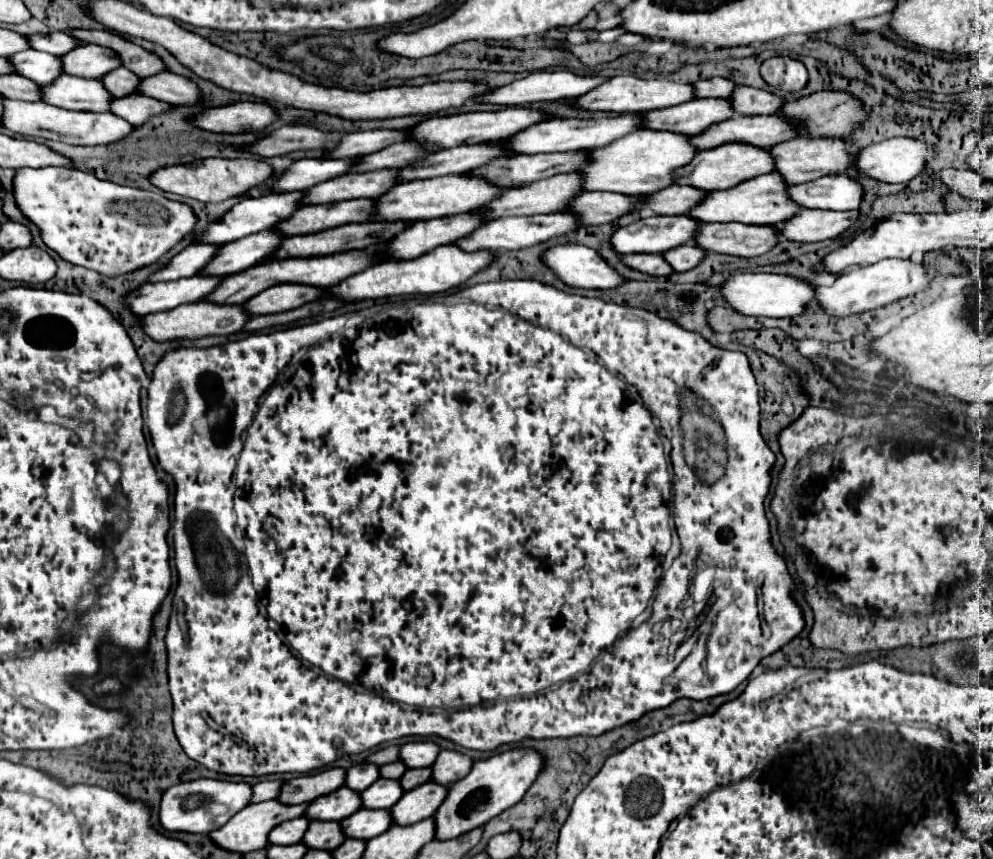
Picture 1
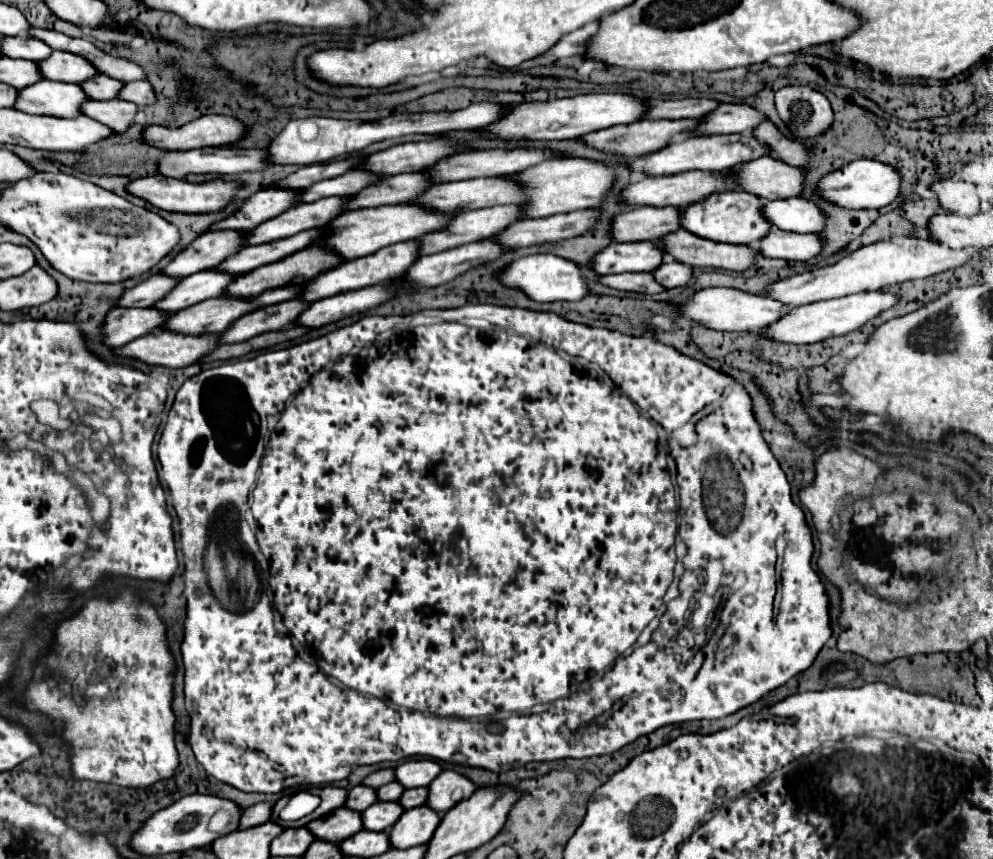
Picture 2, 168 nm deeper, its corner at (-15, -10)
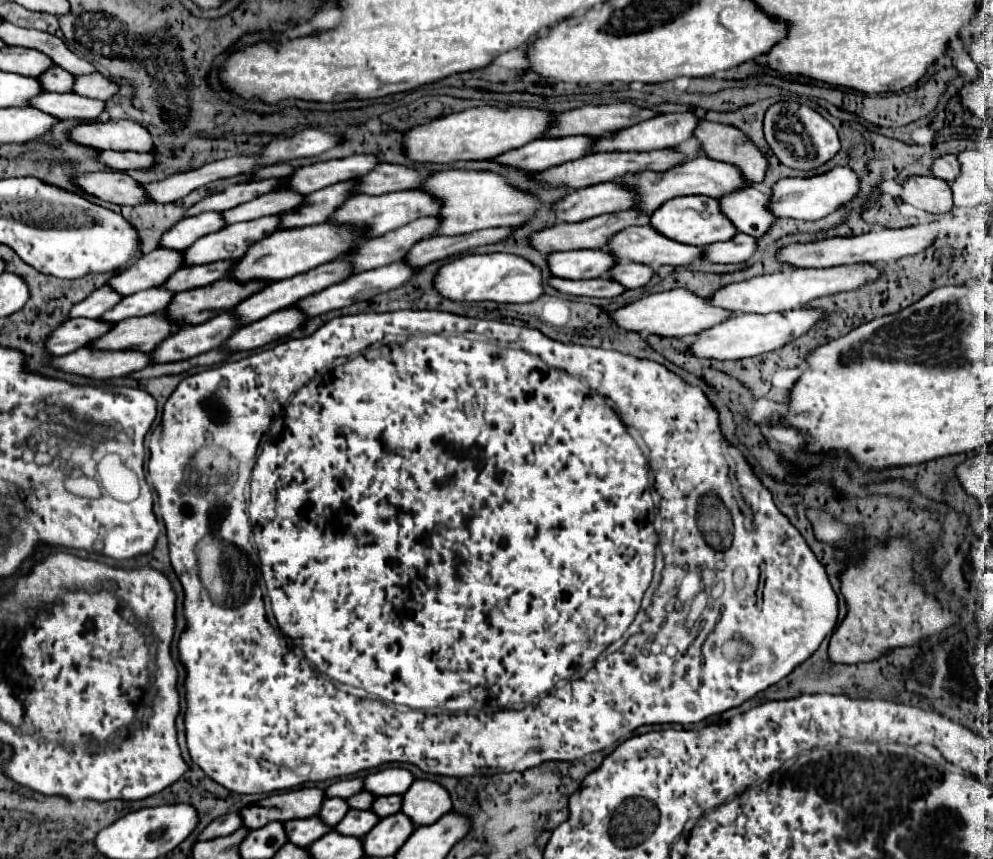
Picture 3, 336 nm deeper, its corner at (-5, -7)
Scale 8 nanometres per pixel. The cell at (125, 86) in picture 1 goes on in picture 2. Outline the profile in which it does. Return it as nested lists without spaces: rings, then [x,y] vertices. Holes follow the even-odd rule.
[[[98,75],[98,77],[94,77],[92,81],[84,81],[84,83],[82,83],[84,93],[86,93],[90,99],[98,99],[98,101],[116,99],[118,93],[120,93],[120,85],[124,85],[124,83],[118,81],[118,79],[106,77],[106,75]]]

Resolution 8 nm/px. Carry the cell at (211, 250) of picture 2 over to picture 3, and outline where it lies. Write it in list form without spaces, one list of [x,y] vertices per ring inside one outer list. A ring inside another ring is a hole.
[[[158,248],[150,254],[144,254],[136,264],[128,266],[124,272],[118,272],[106,286],[118,290],[122,296],[136,294],[140,290],[162,286],[170,274],[182,268],[182,252]]]

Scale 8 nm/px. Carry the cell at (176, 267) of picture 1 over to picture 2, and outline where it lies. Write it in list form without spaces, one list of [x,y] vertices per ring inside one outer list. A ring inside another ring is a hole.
[[[156,273],[148,277],[146,281],[138,283],[136,287],[128,289],[118,301],[118,305],[120,307],[152,307],[156,301],[166,297],[170,289],[174,289],[180,281],[182,281],[180,277],[168,277],[164,273]]]

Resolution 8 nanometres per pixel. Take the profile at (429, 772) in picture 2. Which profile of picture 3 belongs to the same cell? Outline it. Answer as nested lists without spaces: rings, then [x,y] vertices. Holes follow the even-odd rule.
[[[386,768],[364,778],[364,790],[370,790],[374,796],[404,794],[412,784],[412,774],[404,768]]]

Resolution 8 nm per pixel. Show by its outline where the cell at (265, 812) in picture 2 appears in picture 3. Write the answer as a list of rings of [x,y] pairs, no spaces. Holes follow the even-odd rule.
[[[232,812],[232,814],[224,814],[220,818],[216,818],[214,822],[210,822],[200,834],[198,834],[198,840],[210,840],[210,838],[218,838],[218,836],[228,836],[232,832],[236,832],[238,828],[242,826],[242,820],[240,820],[240,814]]]

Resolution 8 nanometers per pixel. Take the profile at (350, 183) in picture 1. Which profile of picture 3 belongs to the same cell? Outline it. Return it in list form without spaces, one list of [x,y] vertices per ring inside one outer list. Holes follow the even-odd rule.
[[[264,216],[250,222],[226,226],[224,230],[206,234],[184,250],[184,266],[202,266],[218,260],[238,260],[250,244],[276,232],[278,216]]]

